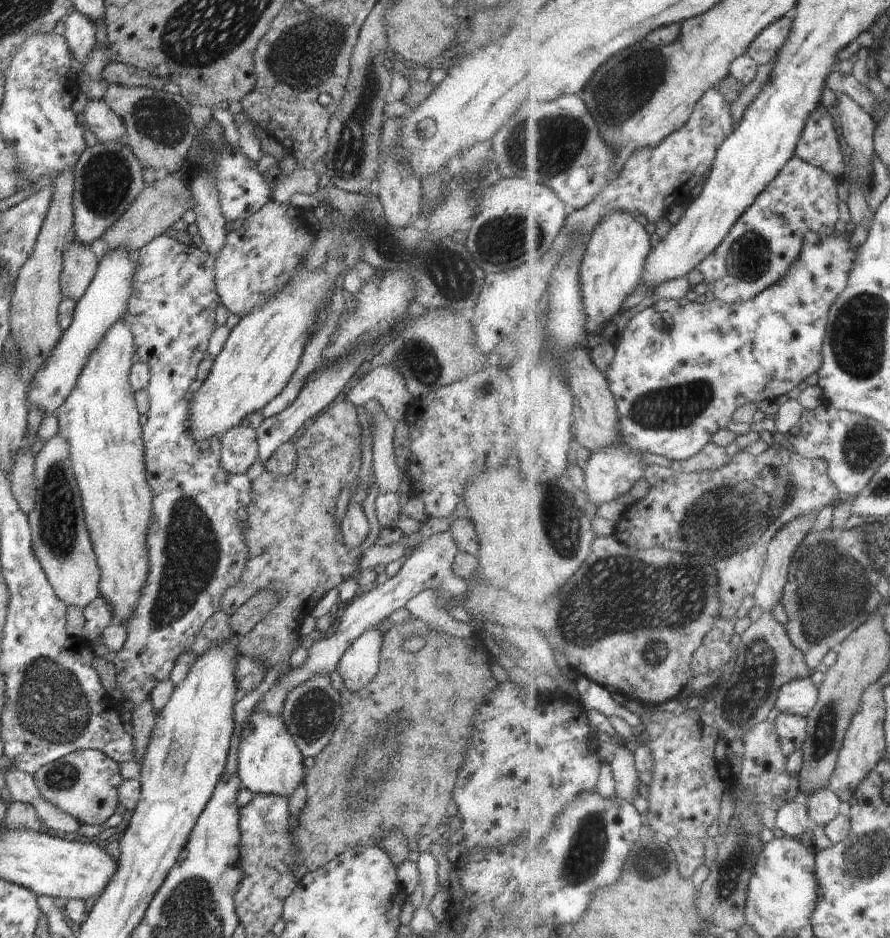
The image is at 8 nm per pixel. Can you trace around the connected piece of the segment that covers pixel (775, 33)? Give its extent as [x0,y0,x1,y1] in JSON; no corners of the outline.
[749,13,794,64]

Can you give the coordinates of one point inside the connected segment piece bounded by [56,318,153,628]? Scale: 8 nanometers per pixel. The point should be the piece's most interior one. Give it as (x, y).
(99, 419)

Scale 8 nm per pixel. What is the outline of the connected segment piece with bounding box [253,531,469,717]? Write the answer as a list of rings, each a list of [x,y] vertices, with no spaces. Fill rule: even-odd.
[[[450,531],[429,536],[415,546],[413,551],[411,551],[411,555],[403,559],[403,565],[396,575],[388,578],[384,584],[377,585],[370,592],[356,595],[347,603],[346,610],[337,629],[329,633],[327,637],[313,644],[308,644],[309,653],[307,659],[299,667],[289,668],[287,672],[280,674],[274,681],[274,684],[270,686],[270,689],[262,694],[262,698],[258,700],[253,708],[254,712],[268,713],[269,715],[280,717],[284,701],[293,688],[309,681],[316,675],[330,676],[337,670],[340,657],[361,634],[374,629],[377,624],[388,618],[398,608],[404,608],[406,602],[412,600],[420,592],[432,588],[435,592],[456,596],[467,593],[468,581],[459,577],[453,571],[453,560],[457,551],[457,544],[454,542]]]

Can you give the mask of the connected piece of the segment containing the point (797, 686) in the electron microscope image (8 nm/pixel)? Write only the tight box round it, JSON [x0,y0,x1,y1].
[776,677,820,717]

